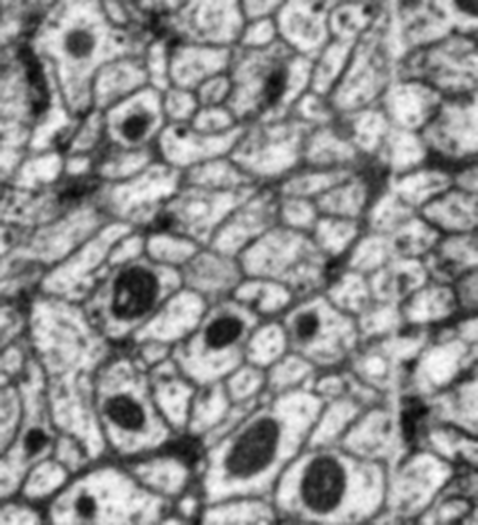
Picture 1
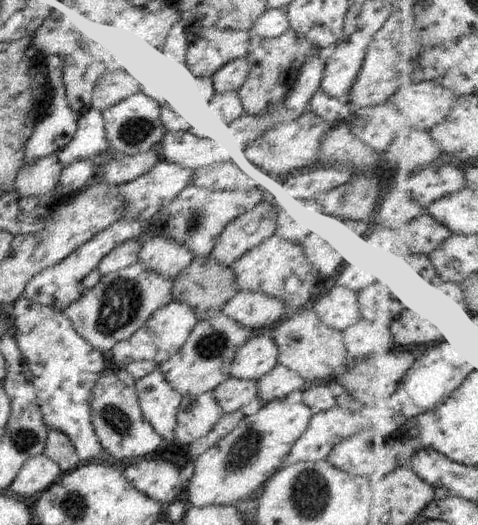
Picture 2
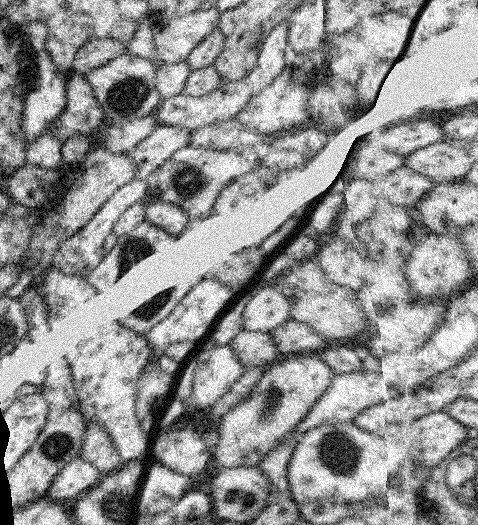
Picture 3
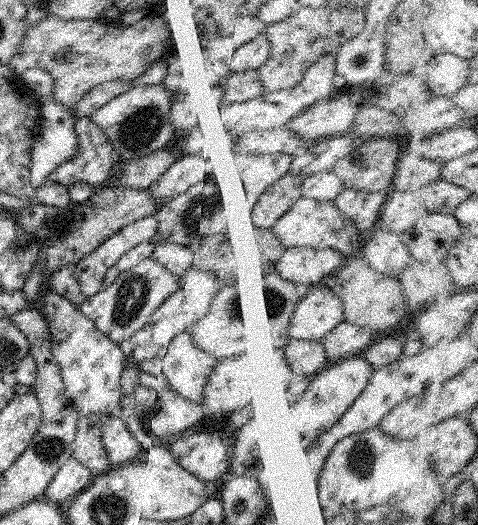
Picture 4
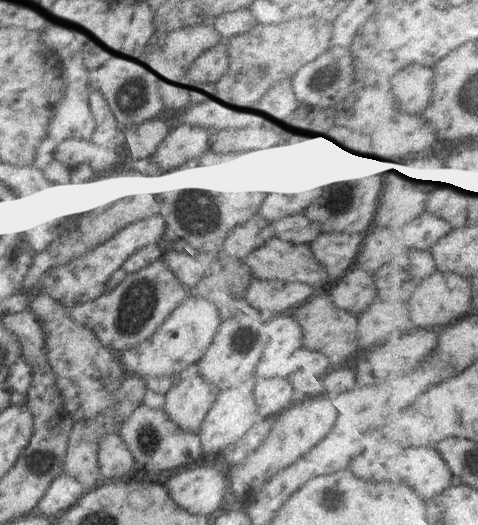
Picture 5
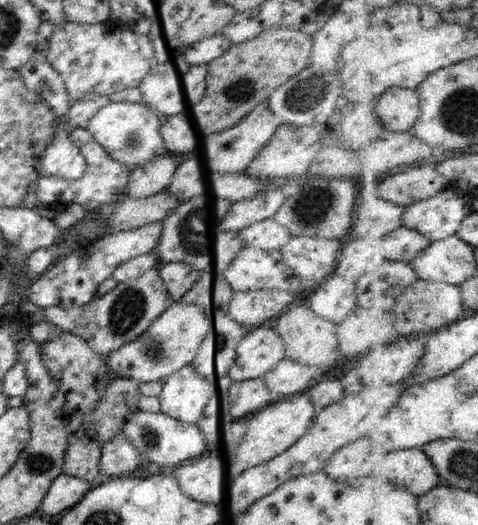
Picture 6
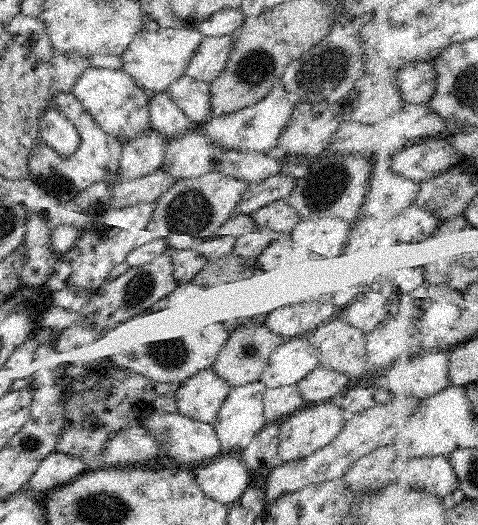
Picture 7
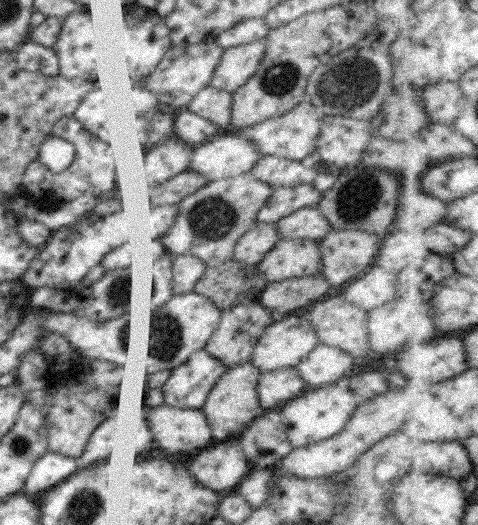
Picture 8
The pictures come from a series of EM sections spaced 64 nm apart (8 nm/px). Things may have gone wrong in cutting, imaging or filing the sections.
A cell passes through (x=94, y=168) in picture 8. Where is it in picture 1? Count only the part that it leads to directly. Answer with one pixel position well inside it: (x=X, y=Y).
(x=92, y=131)

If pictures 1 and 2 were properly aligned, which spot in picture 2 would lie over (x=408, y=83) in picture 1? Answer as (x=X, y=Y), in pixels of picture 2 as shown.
(x=419, y=84)

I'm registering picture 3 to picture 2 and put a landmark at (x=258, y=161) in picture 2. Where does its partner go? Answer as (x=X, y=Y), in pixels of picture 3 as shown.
(x=243, y=124)

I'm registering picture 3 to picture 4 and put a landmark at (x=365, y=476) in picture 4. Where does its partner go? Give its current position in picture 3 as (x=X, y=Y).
(x=346, y=469)

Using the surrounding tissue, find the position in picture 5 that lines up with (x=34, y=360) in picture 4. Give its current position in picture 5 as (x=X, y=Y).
(x=24, y=366)

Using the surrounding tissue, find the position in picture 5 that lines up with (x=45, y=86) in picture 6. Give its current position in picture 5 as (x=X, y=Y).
(x=62, y=49)

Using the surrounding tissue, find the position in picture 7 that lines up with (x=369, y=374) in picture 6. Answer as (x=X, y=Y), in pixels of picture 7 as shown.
(x=394, y=384)

